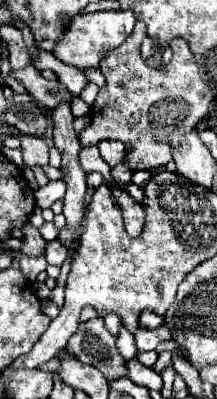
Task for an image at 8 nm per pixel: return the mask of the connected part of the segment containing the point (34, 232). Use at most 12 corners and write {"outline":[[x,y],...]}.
{"outline":[[32,223],[22,227],[26,255],[44,255],[46,241]]}

